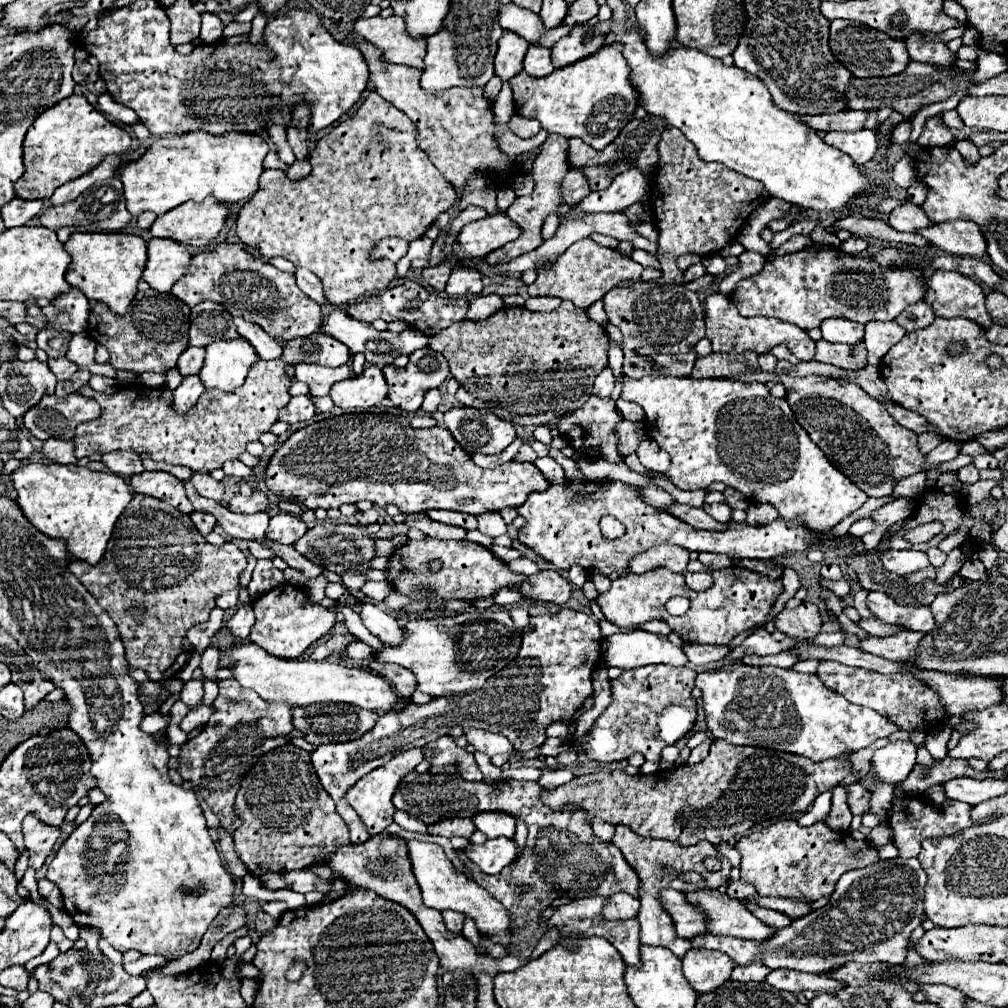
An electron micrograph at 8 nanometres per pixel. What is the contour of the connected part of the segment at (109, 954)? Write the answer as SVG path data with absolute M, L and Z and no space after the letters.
M104 938L100 939L99 948L113 964L123 964L123 954L114 949Z

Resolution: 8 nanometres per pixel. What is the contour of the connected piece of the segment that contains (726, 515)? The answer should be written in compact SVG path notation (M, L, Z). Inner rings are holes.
M704 504L704 512L708 512L718 522L730 522L732 520L732 508L728 504Z

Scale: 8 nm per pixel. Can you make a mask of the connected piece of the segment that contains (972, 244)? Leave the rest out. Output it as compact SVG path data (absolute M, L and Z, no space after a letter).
M966 220L942 222L942 224L934 224L932 228L922 228L918 234L946 254L974 256L974 258L982 258L988 254L986 240L978 224L974 222L966 222Z

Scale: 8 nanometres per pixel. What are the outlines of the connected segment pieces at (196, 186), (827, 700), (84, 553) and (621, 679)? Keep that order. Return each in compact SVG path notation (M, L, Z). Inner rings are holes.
M190 132L180 136L158 138L148 152L120 170L128 210L138 216L144 210L156 214L168 212L182 202L202 202L208 196L224 204L236 204L258 192L262 160L270 146L260 134L226 132L214 136L208 132Z
M732 662L716 670L700 672L696 678L696 688L702 690L702 706L706 712L706 724L716 740L726 740L730 744L762 746L780 752L792 752L806 756L810 760L828 760L842 752L854 752L870 746L878 738L890 736L898 730L896 724L884 720L872 708L850 704L842 694L826 688L816 674L802 674L776 666L748 666L742 662Z
M24 464L12 476L24 516L42 534L66 540L68 552L90 564L102 558L118 516L132 500L124 478L112 472L92 472L78 464Z
M664 664L644 666L636 670L624 670L612 680L612 702L596 718L588 734L574 744L580 752L596 762L608 764L626 760L630 754L642 752L648 762L660 764L662 748L676 744L686 736L696 720L696 700L692 698L696 672L688 666L670 668Z

